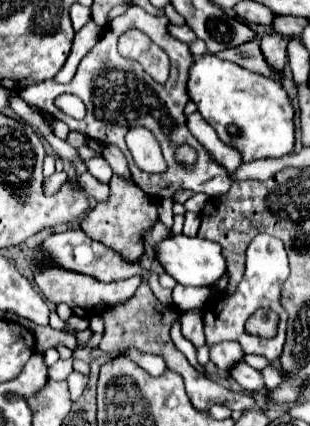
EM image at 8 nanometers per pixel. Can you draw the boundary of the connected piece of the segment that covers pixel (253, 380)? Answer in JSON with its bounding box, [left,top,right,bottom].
[229,362,265,394]

